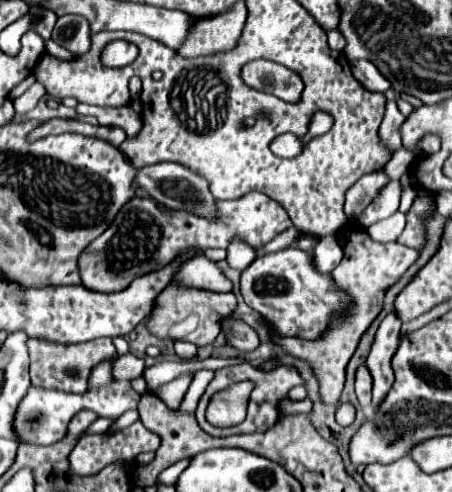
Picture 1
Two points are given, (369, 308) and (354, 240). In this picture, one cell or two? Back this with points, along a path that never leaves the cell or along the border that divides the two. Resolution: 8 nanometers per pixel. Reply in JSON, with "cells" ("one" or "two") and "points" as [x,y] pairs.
{"cells":"one","points":[[363,275]]}

